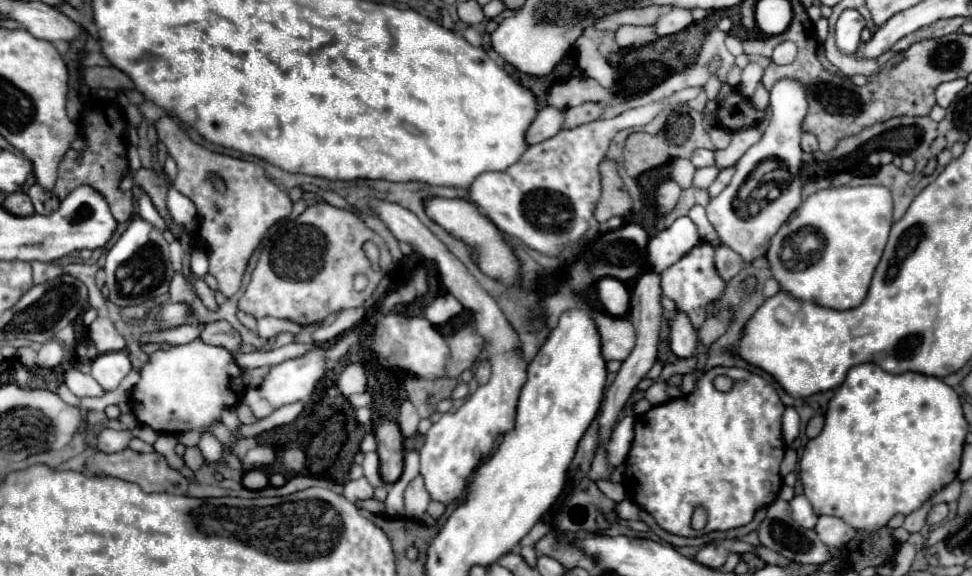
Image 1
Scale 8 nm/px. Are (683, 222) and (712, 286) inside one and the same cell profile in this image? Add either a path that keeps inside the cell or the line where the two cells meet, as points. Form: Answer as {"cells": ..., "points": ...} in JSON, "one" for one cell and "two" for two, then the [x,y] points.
{"cells":"two","points":[[659,273],[663,273],[668,267],[671,267],[676,261],[684,257],[686,253],[689,253],[696,245],[700,245],[704,241]]}

